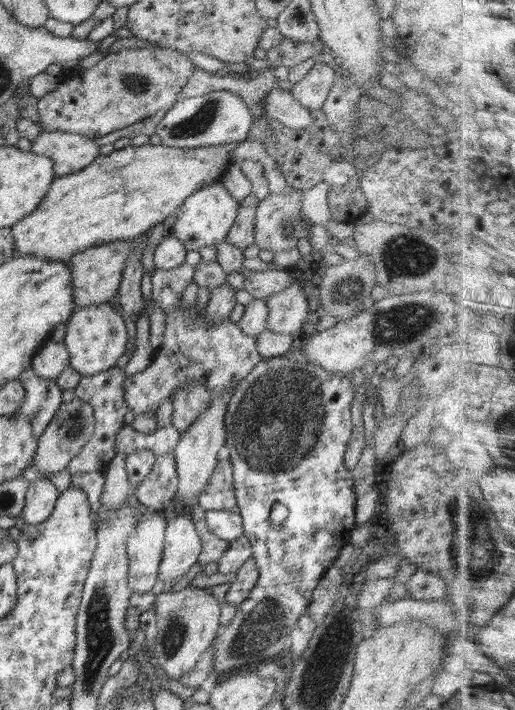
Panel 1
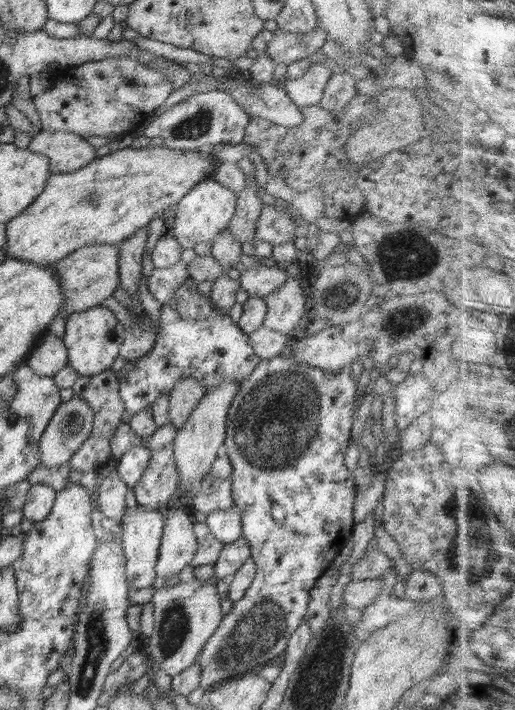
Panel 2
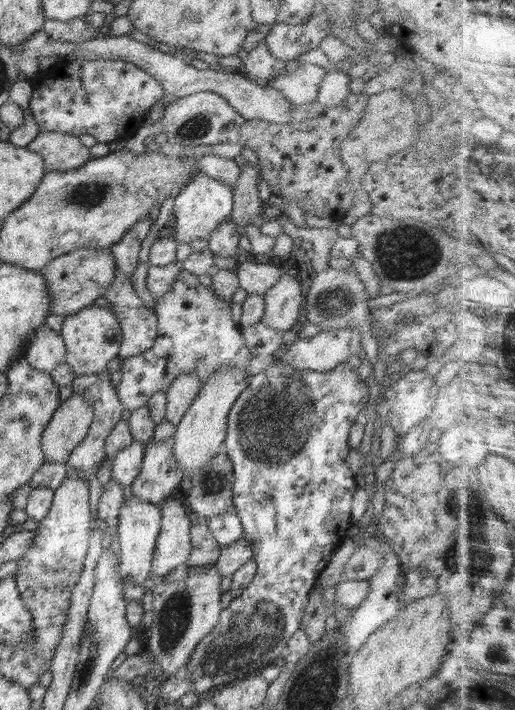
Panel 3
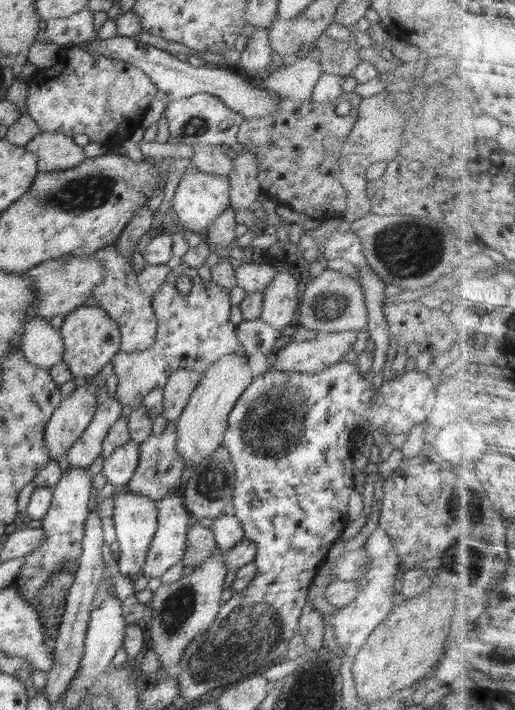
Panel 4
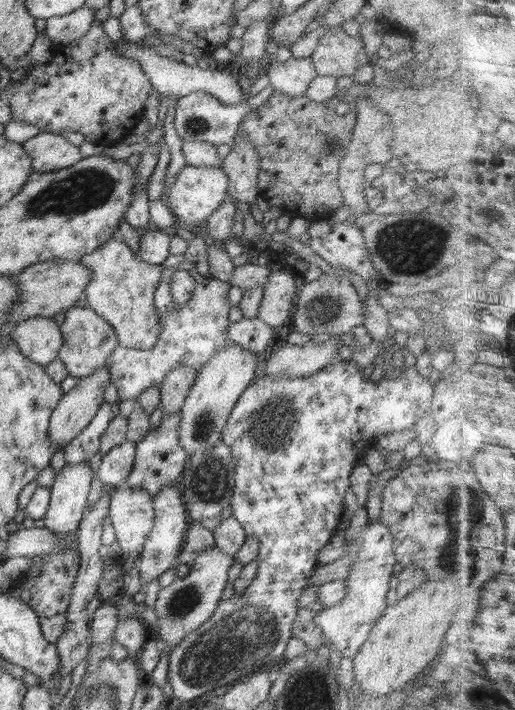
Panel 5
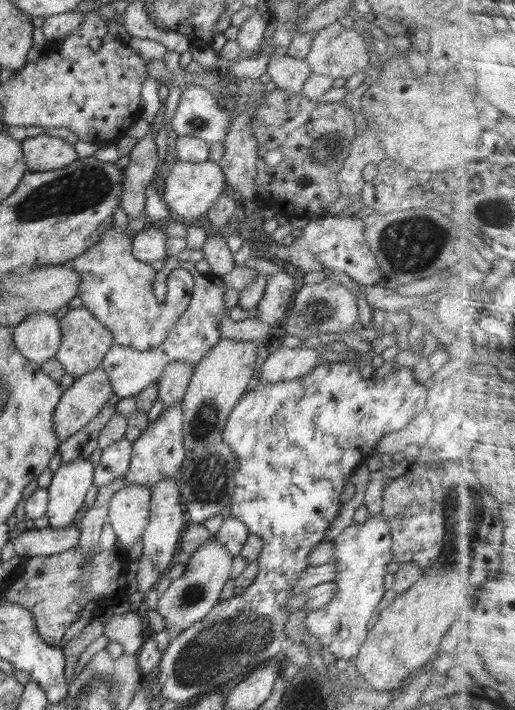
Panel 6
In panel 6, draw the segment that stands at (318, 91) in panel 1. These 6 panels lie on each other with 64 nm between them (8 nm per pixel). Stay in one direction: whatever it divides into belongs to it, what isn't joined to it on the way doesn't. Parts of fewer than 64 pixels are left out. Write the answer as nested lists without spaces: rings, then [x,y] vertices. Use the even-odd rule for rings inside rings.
[[[271,52],[267,73],[280,92],[300,93],[312,71],[306,59]]]

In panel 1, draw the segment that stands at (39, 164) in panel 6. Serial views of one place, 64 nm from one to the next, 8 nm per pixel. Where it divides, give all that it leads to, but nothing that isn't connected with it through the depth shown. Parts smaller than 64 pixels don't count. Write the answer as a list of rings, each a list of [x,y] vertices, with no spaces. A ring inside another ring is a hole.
[[[42,130],[31,143],[32,152],[54,161],[54,172],[58,177],[82,170],[100,155],[95,138],[73,132]]]

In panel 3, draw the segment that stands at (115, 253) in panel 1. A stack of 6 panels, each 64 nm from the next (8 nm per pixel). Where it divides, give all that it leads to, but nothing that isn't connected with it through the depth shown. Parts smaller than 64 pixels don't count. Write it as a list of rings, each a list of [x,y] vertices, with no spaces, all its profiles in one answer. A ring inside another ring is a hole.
[[[80,248],[47,262],[39,273],[45,278],[51,298],[49,314],[67,317],[81,308],[92,306],[110,286],[115,268],[115,258],[109,248]]]

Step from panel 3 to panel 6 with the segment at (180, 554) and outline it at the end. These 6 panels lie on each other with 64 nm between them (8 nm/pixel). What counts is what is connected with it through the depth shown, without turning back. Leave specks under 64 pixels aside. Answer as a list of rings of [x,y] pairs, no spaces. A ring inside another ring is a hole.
[[[164,478],[160,480],[154,490],[151,490],[150,499],[150,518],[147,527],[142,536],[142,557],[138,562],[138,571],[136,572],[137,591],[147,594],[150,588],[159,582],[161,576],[175,563],[178,552],[178,544],[181,532],[187,526],[186,512],[183,504],[183,498],[176,480]]]

